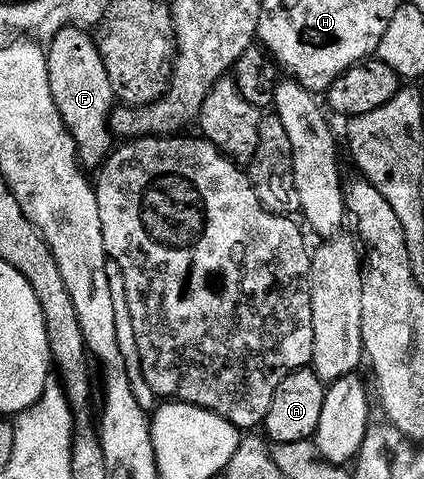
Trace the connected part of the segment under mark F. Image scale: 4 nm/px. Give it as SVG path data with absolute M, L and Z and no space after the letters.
M70 27L56 33L47 45L47 67L51 95L55 95L55 107L59 107L65 126L75 139L77 159L86 170L97 171L115 148L115 138L110 128L115 94L107 67L103 67L103 59L97 50L96 40L85 33L88 32L81 27Z

